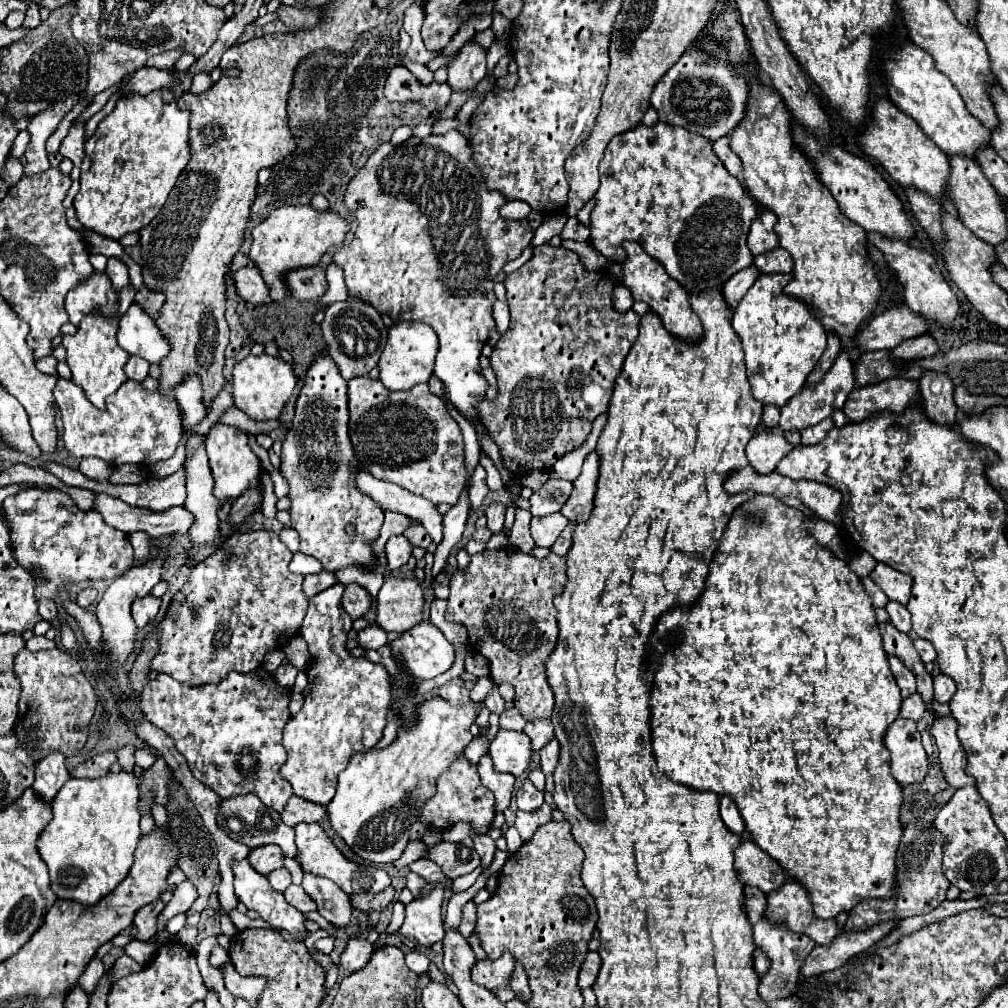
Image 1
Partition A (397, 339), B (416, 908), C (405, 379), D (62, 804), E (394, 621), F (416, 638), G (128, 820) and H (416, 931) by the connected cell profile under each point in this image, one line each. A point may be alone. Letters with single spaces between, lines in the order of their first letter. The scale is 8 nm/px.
A C
B H
D G
E
F

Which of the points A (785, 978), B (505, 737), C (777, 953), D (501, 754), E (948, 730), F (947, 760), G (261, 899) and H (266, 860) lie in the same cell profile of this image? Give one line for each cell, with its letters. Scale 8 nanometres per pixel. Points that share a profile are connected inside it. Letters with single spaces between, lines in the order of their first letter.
A C
B D
E F
G
H

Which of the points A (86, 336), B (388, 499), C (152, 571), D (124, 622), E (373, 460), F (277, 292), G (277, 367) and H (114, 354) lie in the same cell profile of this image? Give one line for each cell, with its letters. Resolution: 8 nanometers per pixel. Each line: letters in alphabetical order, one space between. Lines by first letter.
A H
B
C D
E
F
G

